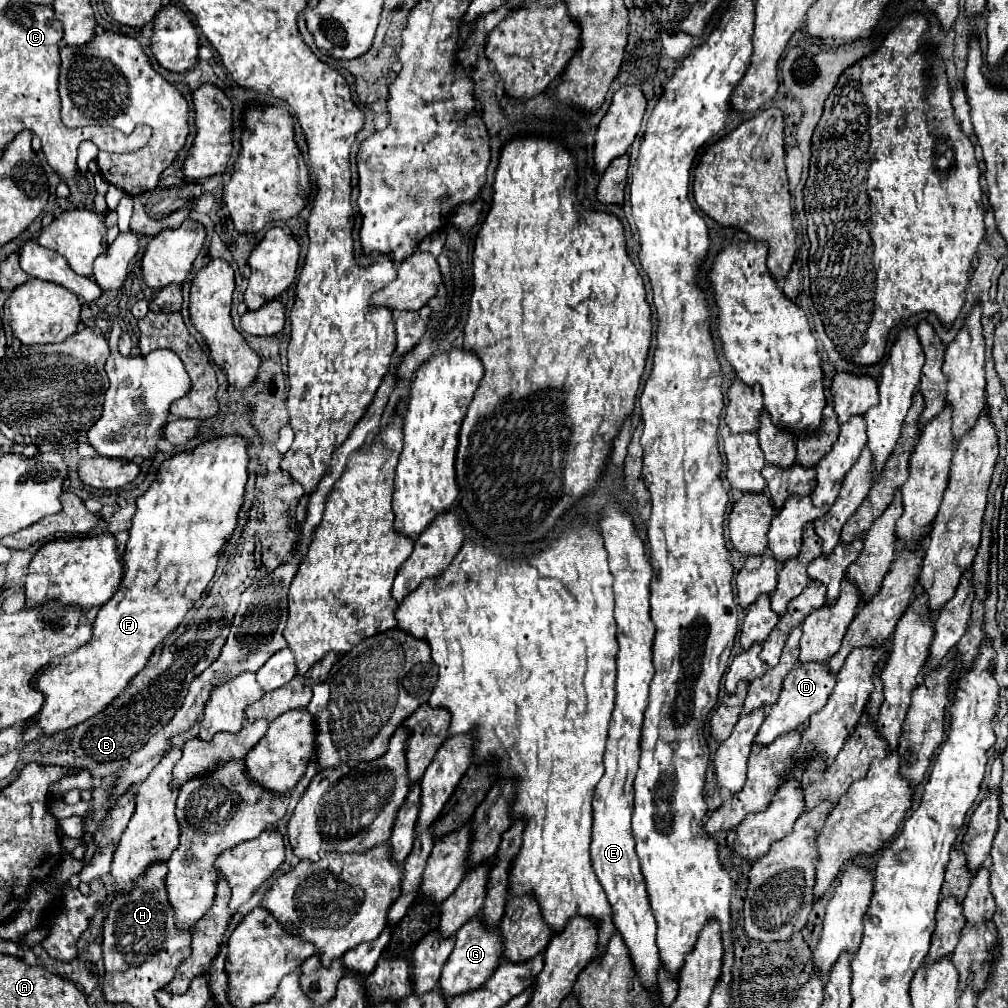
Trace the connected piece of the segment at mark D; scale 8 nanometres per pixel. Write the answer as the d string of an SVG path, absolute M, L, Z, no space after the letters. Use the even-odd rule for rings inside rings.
M799 663L793 671L789 671L783 679L783 689L781 689L781 695L779 695L779 701L775 705L771 705L769 709L765 709L765 721L757 733L757 743L759 745L767 745L767 743L773 743L775 737L807 723L807 719L821 711L823 703L827 703L827 697L831 695L833 687L835 687L835 681L837 681L837 675L831 673L829 665L825 663Z

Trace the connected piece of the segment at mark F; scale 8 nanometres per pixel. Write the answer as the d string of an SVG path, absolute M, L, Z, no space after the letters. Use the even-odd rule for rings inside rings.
M221 435L203 441L193 451L181 451L165 459L145 495L137 499L137 511L129 529L123 555L123 579L117 593L99 609L89 643L69 655L55 657L37 673L37 687L45 693L43 709L33 717L43 733L53 735L103 711L147 665L153 649L179 627L187 611L207 589L217 569L219 551L233 535L245 499L249 441L241 435Z

